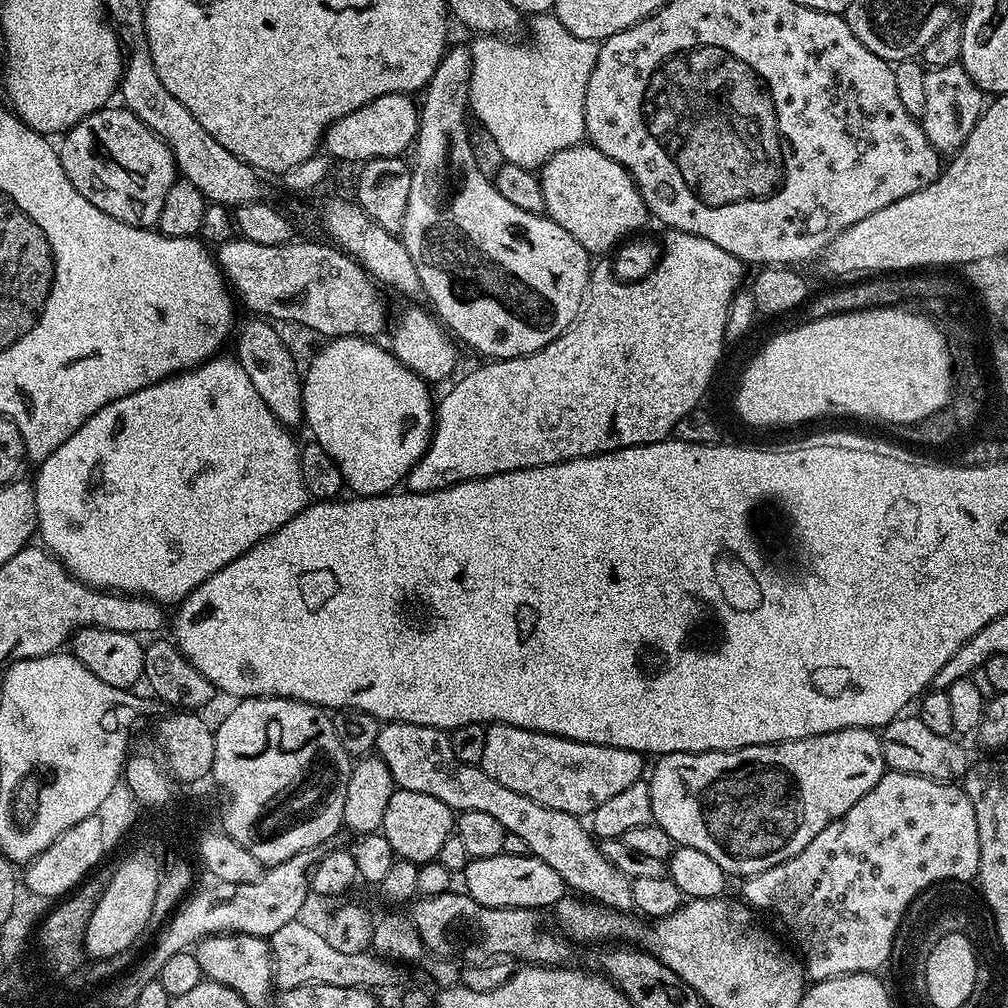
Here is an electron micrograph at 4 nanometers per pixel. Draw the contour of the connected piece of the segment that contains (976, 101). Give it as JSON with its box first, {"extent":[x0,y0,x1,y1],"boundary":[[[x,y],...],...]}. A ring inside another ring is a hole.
{"extent":[922,62,986,154],"boundary":[[[957,62],[941,68],[928,68],[926,71],[926,110],[922,117],[922,127],[926,138],[941,154],[955,154],[970,138],[980,121],[980,113],[986,107],[985,93],[966,74],[963,64]]]}

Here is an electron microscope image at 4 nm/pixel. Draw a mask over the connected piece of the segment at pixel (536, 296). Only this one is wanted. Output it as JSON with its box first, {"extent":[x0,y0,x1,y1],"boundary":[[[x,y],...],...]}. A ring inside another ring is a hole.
{"extent":[399,47,590,360],"boundary":[[[449,47],[444,56],[438,62],[438,70],[430,78],[427,88],[423,89],[424,104],[419,105],[420,125],[416,131],[416,161],[411,161],[410,171],[410,199],[406,202],[406,218],[402,222],[399,235],[404,241],[406,250],[410,250],[410,258],[414,258],[414,266],[418,266],[418,278],[422,278],[422,286],[427,303],[432,303],[435,315],[441,324],[457,341],[469,344],[476,352],[481,352],[484,358],[492,360],[513,360],[519,356],[529,356],[538,350],[542,350],[554,338],[558,338],[567,328],[576,323],[585,303],[588,291],[588,273],[590,271],[590,253],[574,239],[558,222],[551,220],[547,214],[527,212],[514,202],[506,202],[502,194],[498,194],[495,183],[482,170],[478,170],[478,162],[474,162],[474,150],[470,139],[470,105],[468,103],[468,91],[470,90],[470,70],[472,69],[471,47]]]}

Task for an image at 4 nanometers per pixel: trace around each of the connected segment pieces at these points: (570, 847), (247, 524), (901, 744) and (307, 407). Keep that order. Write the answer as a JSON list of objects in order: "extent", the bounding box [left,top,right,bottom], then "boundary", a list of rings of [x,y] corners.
[{"extent":[375,721,633,912],"boundary":[[[389,721],[379,732],[378,742],[375,746],[377,755],[389,766],[391,776],[399,789],[414,790],[415,793],[428,794],[440,802],[445,802],[454,812],[469,812],[479,810],[491,814],[502,824],[505,833],[518,834],[527,844],[531,855],[546,862],[552,870],[557,871],[564,885],[577,895],[586,897],[606,905],[608,908],[617,909],[619,912],[633,911],[632,883],[628,876],[620,870],[600,850],[599,843],[592,836],[591,831],[583,821],[574,815],[565,814],[560,810],[544,807],[533,799],[526,798],[524,794],[517,794],[514,790],[501,786],[494,778],[482,771],[479,765],[466,764],[454,757],[454,750],[450,749],[449,733],[440,728],[422,727],[416,723],[398,723]]]},{"extent":[34,355,310,606],"boundary":[[[217,355],[205,364],[200,364],[190,372],[182,372],[167,380],[160,380],[157,384],[146,386],[134,394],[126,394],[126,398],[118,398],[98,414],[94,414],[54,454],[39,461],[40,473],[34,476],[36,489],[36,522],[38,536],[43,547],[53,554],[68,552],[61,555],[61,563],[73,576],[77,576],[84,584],[105,592],[119,592],[129,596],[142,596],[155,600],[161,606],[179,605],[181,600],[189,596],[195,588],[202,586],[206,578],[218,574],[222,566],[234,562],[246,550],[250,550],[258,542],[262,542],[270,534],[274,534],[290,518],[294,518],[308,507],[310,497],[306,486],[302,482],[302,470],[300,469],[300,448],[291,431],[274,418],[270,412],[270,406],[262,402],[258,390],[254,390],[246,370],[242,370],[240,361],[231,355]]]},{"extent":[878,714,970,781],"boundary":[[[901,714],[879,729],[878,735],[885,765],[894,772],[925,776],[931,780],[963,781],[970,767],[970,759],[968,760],[967,754],[964,753],[963,746],[955,744],[952,736],[934,734],[934,730],[929,730],[919,715],[908,715]]]},{"extent":[302,336,434,497],"boundary":[[[337,336],[329,339],[316,353],[312,356],[312,361],[305,367],[302,372],[302,383],[304,386],[304,419],[306,428],[312,431],[311,439],[315,443],[322,446],[322,450],[326,450],[326,454],[330,454],[334,458],[334,462],[338,462],[338,470],[342,470],[342,478],[345,485],[349,489],[353,488],[357,497],[362,496],[382,496],[397,487],[396,484],[407,477],[408,472],[422,458],[422,454],[426,454],[428,443],[432,440],[432,429],[434,427],[434,400],[432,404],[432,396],[428,393],[429,385],[418,374],[414,374],[400,363],[400,359],[391,352],[387,347],[384,348],[380,342],[373,342],[371,339],[362,336]]]}]

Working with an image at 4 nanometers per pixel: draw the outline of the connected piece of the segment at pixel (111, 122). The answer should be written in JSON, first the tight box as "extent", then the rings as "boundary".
{"extent":[58,106,178,228],"boundary":[[[105,106],[97,112],[92,112],[86,118],[82,118],[74,127],[63,133],[61,140],[64,141],[58,144],[62,170],[66,170],[66,178],[70,178],[70,182],[74,182],[78,194],[82,194],[82,198],[86,198],[86,202],[94,202],[94,206],[98,206],[98,210],[110,214],[110,218],[118,218],[118,222],[126,222],[135,228],[152,228],[153,226],[159,225],[160,215],[162,214],[162,202],[166,202],[166,194],[169,192],[172,183],[178,178],[175,158],[172,156],[171,150],[166,146],[164,139],[148,129],[129,108],[123,106],[117,106],[117,108],[112,107]]]}

